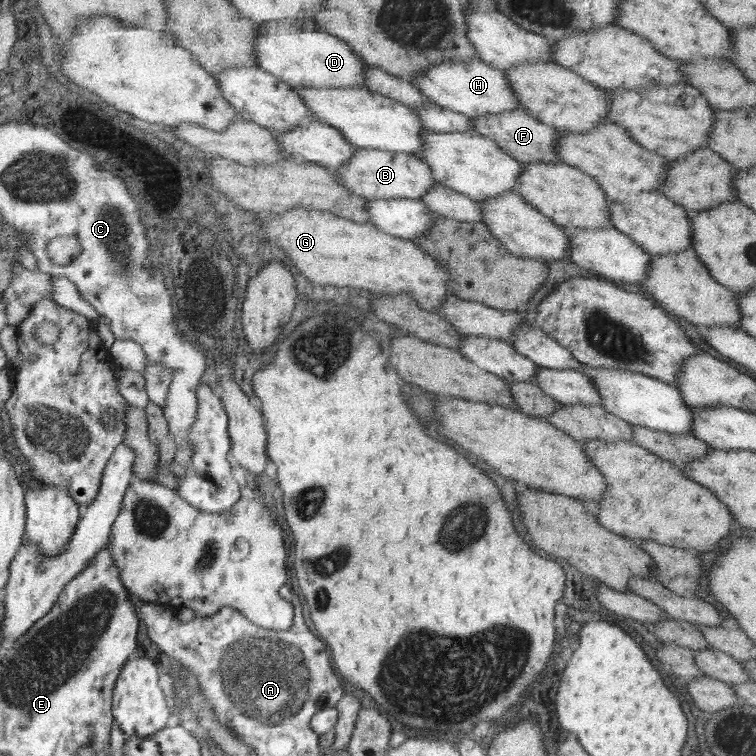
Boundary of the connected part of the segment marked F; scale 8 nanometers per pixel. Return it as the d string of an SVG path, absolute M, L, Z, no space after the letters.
M527 109L508 110L501 114L486 114L473 118L475 133L485 135L496 140L502 149L505 149L513 158L522 163L533 162L560 162L558 144L562 131L557 127L545 124L542 120L534 117Z

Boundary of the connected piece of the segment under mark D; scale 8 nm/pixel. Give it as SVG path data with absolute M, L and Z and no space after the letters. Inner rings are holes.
M301 18L267 20L261 23L254 57L259 67L295 87L353 88L365 86L366 63L344 40L317 30Z

